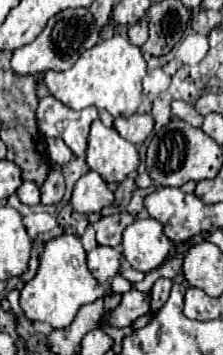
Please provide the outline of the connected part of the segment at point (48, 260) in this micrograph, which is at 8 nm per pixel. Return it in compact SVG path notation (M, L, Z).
M61 234L45 242L43 252L39 254L37 274L33 280L29 280L23 286L19 304L31 322L39 320L39 322L49 322L53 328L65 328L73 322L77 310L83 304L89 304L101 296L105 296L105 286L101 286L91 276L79 236Z

